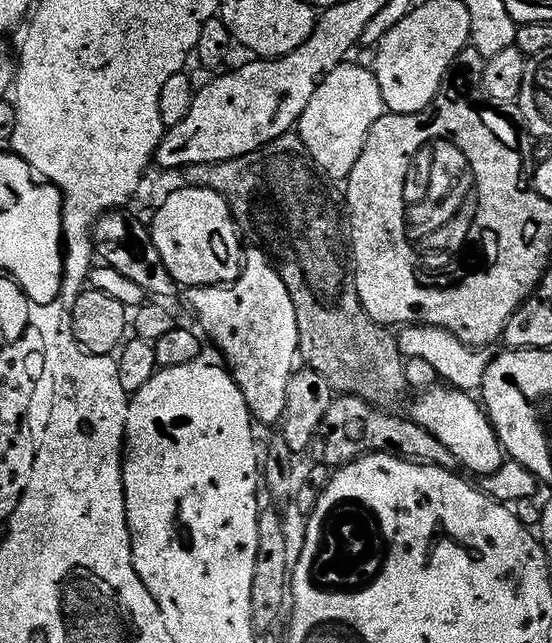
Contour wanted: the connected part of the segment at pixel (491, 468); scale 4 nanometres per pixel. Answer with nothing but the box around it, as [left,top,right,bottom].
[410,386,506,478]

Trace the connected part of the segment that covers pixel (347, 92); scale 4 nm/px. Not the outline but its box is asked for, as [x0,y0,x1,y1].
[298,63,386,182]

